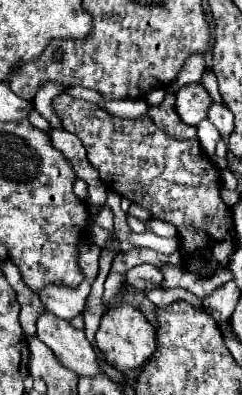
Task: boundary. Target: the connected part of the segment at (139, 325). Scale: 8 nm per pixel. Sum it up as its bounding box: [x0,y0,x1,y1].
[96,303,156,373]

